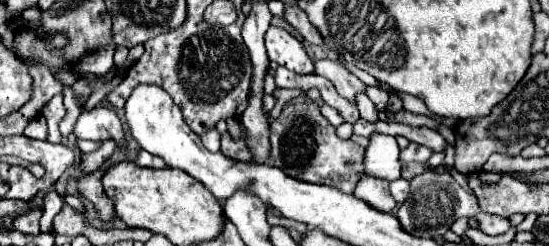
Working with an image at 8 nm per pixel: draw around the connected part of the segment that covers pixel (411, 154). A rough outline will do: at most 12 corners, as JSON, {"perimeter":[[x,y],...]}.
{"perimeter":[[409,142],[401,150],[401,164],[426,163],[433,154]]}

